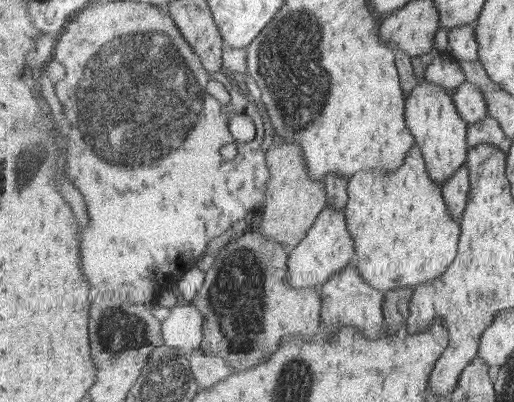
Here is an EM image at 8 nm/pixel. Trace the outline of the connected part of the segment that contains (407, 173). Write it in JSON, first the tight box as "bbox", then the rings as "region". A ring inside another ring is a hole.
{"bbox":[346,143,463,292],"region":[[[416,143],[402,166],[385,173],[363,170],[349,179],[346,206],[349,229],[355,238],[355,267],[362,278],[382,292],[418,285],[442,277],[458,255],[463,226],[449,211],[439,185],[428,172],[427,160]]]}

